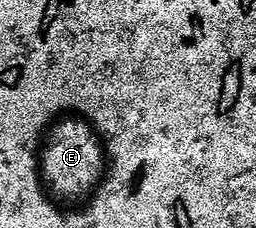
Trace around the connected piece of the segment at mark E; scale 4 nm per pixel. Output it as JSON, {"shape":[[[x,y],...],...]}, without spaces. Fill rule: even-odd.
{"shape":[[[77,116],[55,121],[40,150],[40,173],[51,199],[62,204],[78,204],[89,199],[104,177],[104,147],[94,127]]]}

